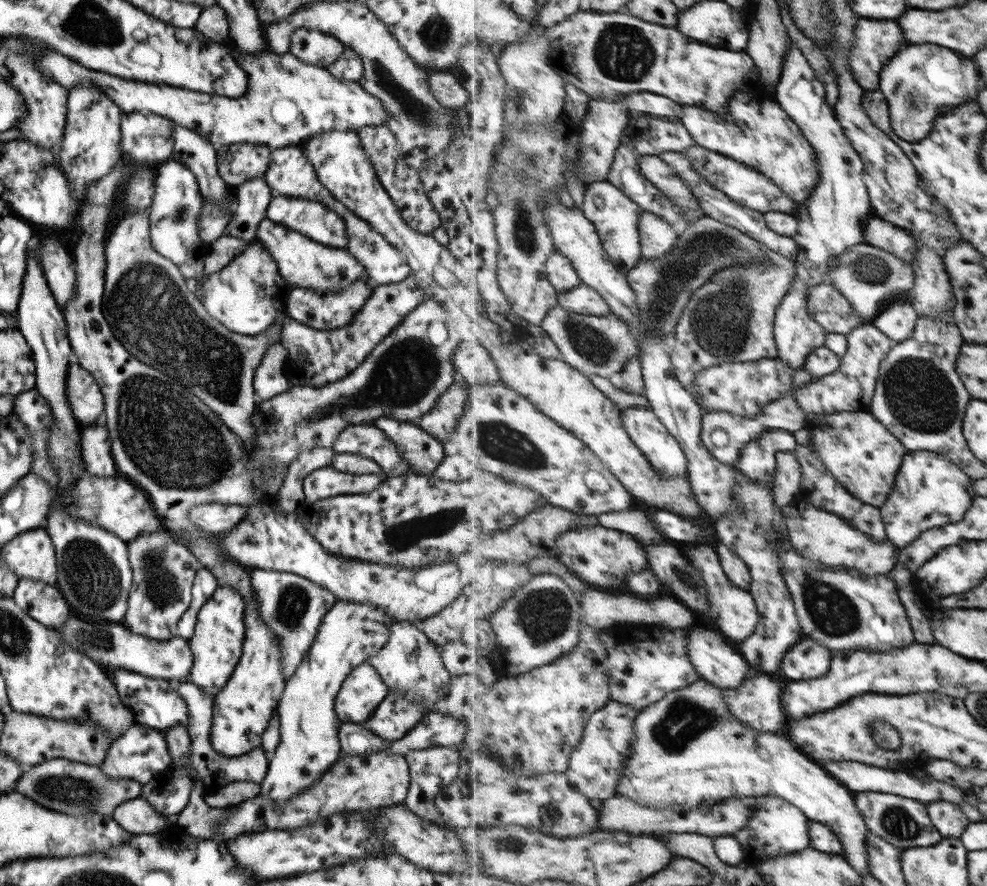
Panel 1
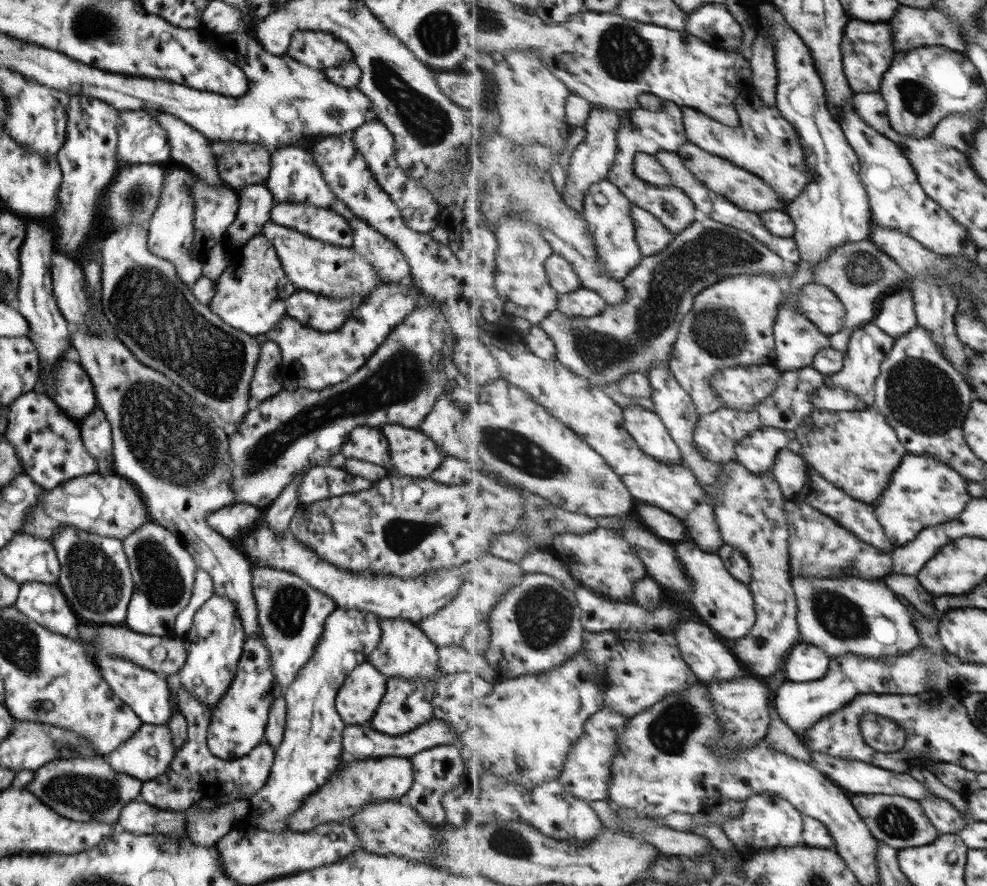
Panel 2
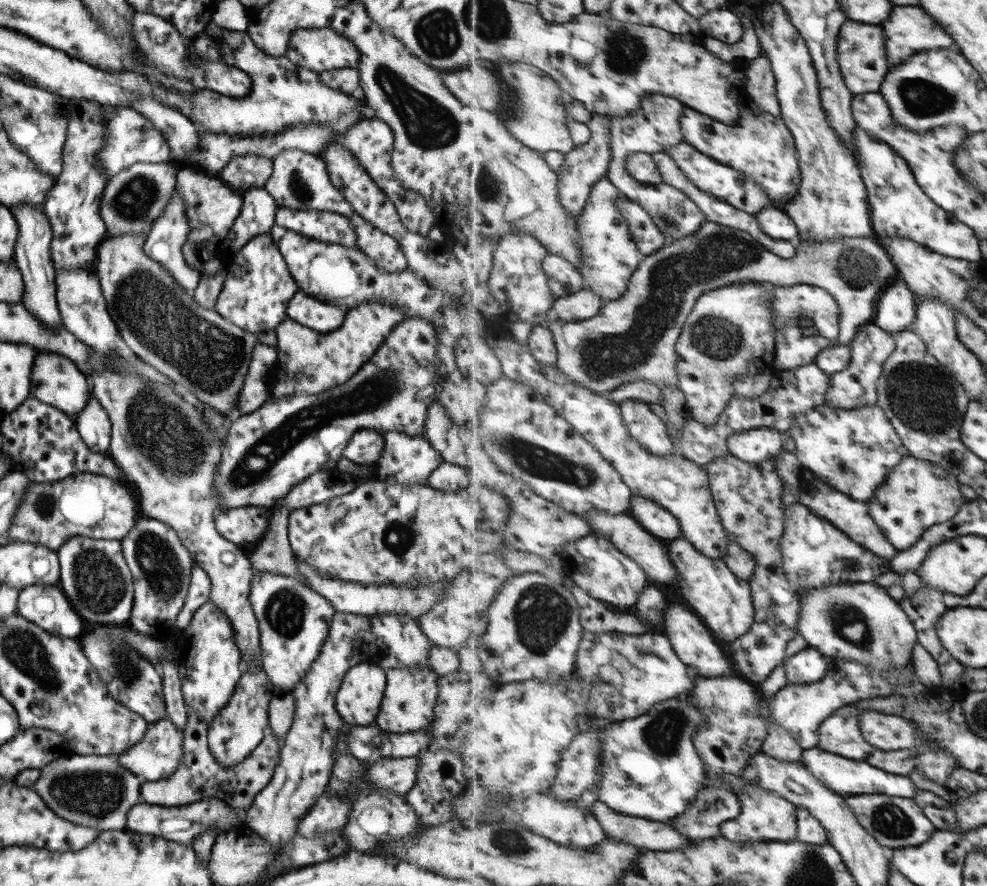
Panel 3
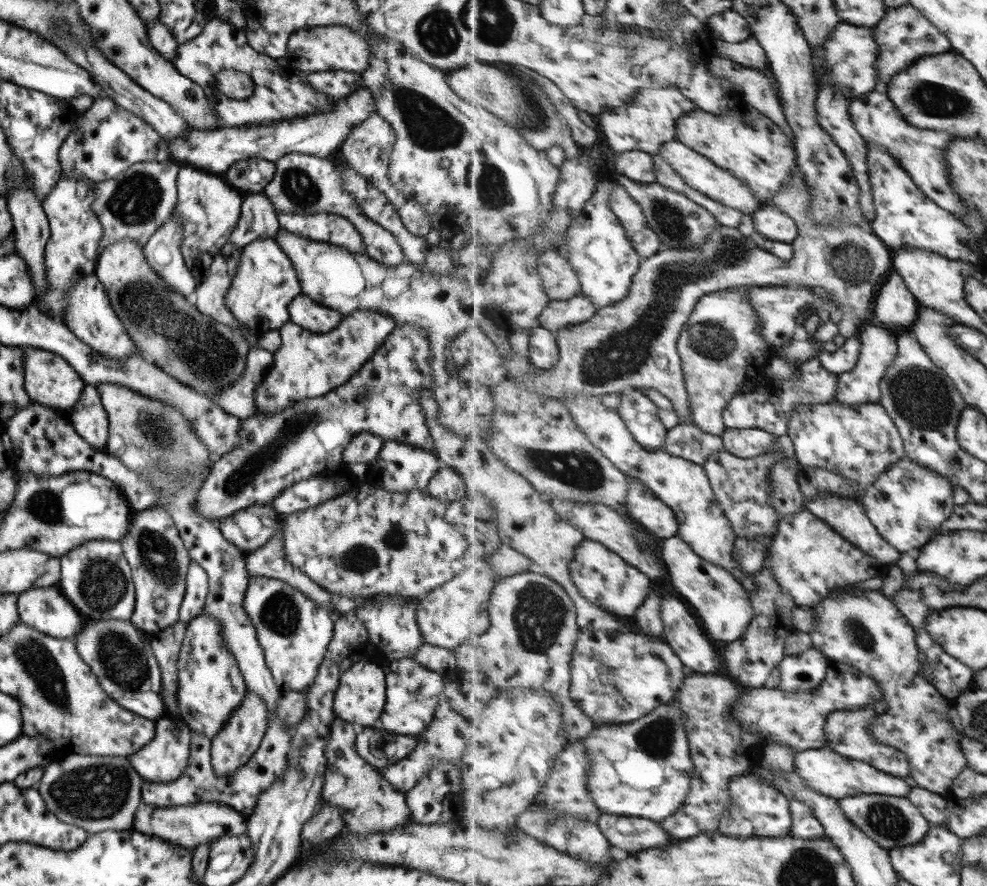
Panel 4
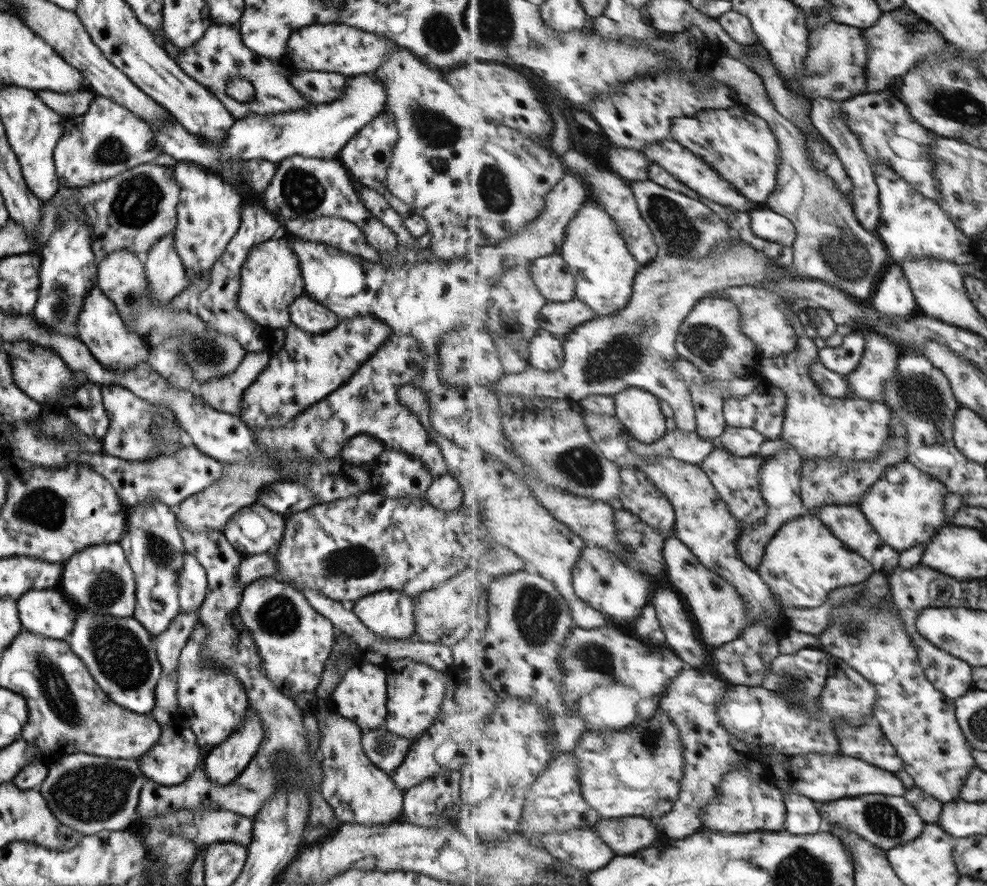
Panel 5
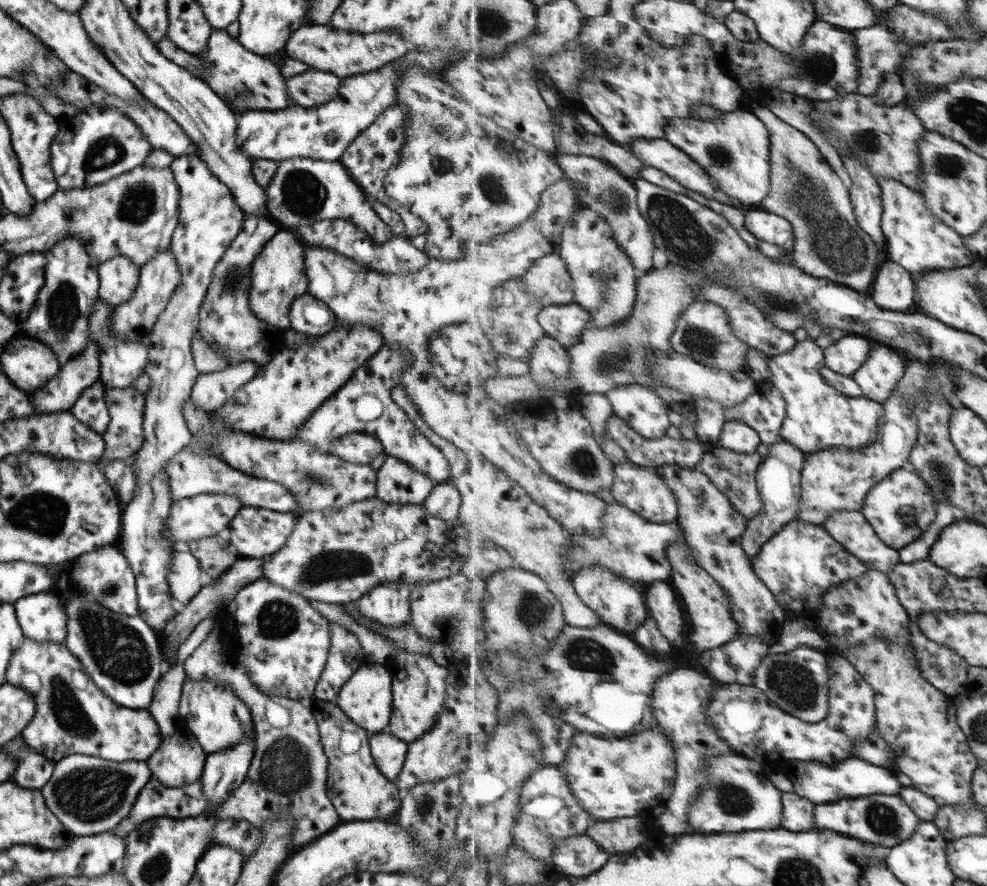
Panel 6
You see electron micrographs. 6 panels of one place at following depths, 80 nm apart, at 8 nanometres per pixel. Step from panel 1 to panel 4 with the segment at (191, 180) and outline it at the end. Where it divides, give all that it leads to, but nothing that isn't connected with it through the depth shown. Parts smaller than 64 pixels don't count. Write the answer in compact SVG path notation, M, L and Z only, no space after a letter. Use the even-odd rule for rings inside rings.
M173 212L170 219L163 222L142 246L142 254L163 285L185 296L193 292L197 285L180 252L181 235L180 217Z

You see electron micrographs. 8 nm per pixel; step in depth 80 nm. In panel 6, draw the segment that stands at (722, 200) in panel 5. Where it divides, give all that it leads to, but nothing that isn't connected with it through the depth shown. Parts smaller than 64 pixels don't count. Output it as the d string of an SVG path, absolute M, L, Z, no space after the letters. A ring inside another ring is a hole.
M638 138L635 139L628 146L643 162L645 167L652 166L653 168L658 168L663 172L669 174L680 182L685 188L694 190L695 192L703 194L707 198L712 198L718 200L719 202L725 202L725 204L730 204L740 209L747 210L748 207L742 202L737 202L736 198L729 198L718 186L716 182L708 175L708 171L704 169L703 166L697 164L687 153L680 149L680 147L675 146L668 139L646 139Z

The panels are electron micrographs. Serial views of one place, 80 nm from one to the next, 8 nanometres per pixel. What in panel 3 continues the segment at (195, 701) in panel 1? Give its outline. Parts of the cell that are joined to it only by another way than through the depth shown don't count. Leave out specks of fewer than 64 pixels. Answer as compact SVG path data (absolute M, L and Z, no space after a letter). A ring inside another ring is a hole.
M186 708L186 723L182 730L181 759L179 767L167 779L145 781L140 784L139 794L142 803L167 808L187 806L204 799L218 799L225 805L247 811L256 794L271 779L273 769L279 763L281 741L277 740L269 728L264 731L263 740L239 765L223 768L217 765L206 744L208 725Z

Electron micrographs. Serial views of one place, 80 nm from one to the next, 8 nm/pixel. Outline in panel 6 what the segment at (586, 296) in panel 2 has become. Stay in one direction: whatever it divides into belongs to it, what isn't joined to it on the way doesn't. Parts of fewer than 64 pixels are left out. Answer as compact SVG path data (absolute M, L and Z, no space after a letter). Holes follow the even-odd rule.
M579 303L543 307L540 312L540 324L547 335L567 349L581 343L591 322L592 314Z

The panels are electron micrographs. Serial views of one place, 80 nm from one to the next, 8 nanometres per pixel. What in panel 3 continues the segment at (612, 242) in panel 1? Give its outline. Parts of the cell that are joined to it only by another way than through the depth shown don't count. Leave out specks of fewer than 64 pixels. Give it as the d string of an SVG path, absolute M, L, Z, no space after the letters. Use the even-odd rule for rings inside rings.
M609 178L601 179L589 197L588 205L578 216L580 227L580 246L582 246L583 268L579 271L584 279L584 289L593 291L604 303L621 299L627 293L629 281L645 260L628 222L617 206L620 189Z

